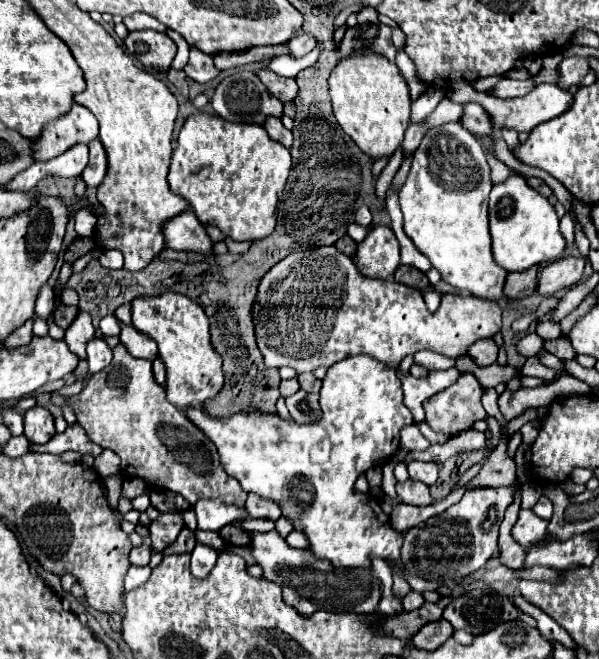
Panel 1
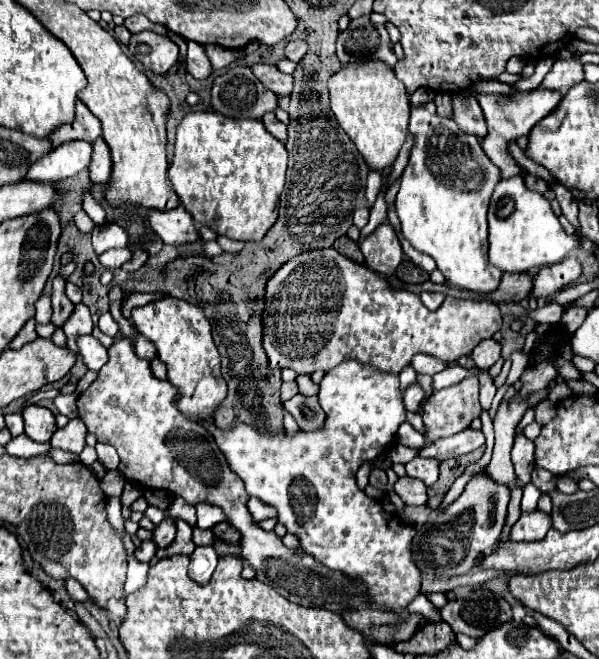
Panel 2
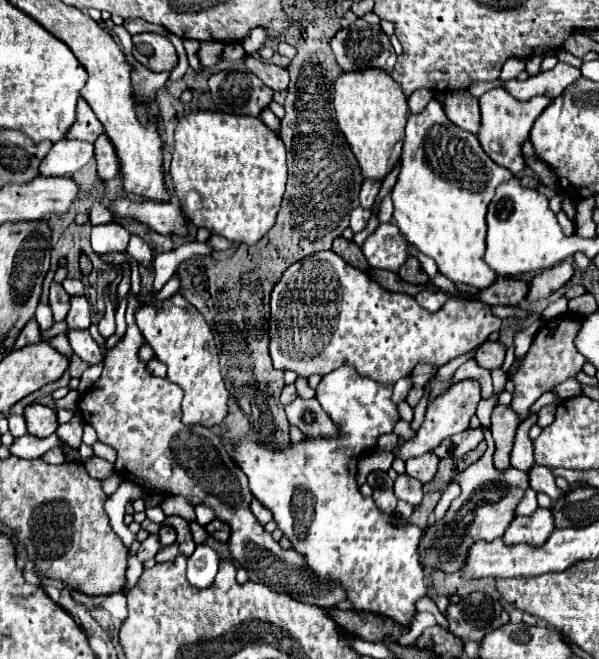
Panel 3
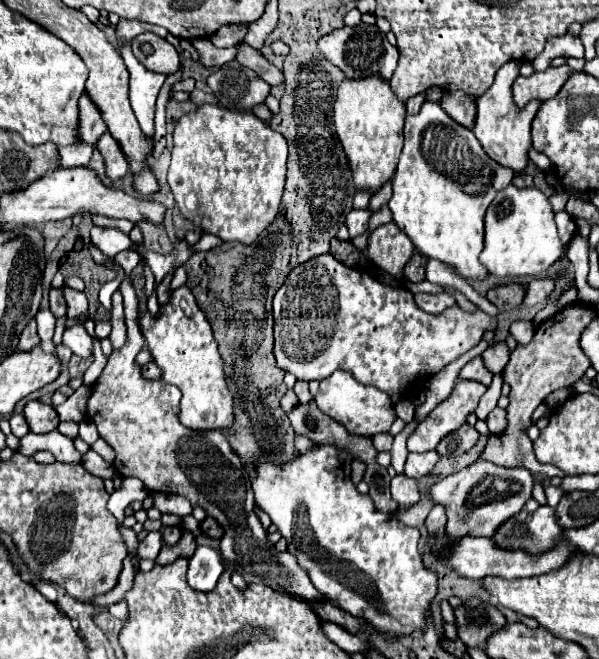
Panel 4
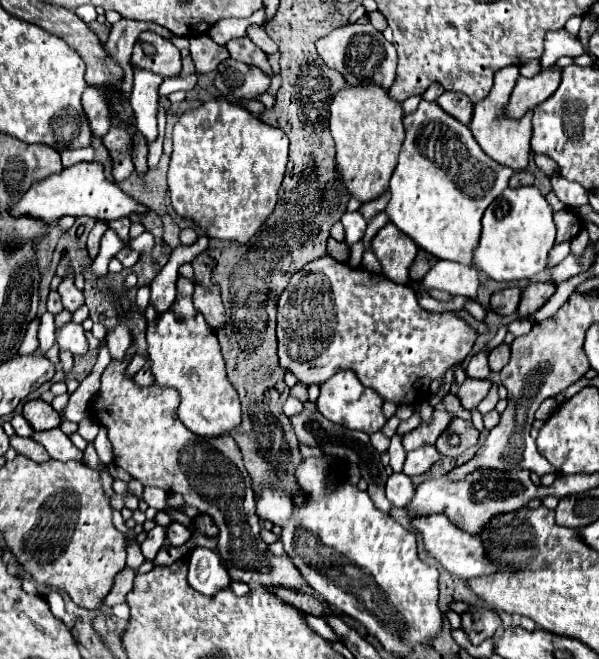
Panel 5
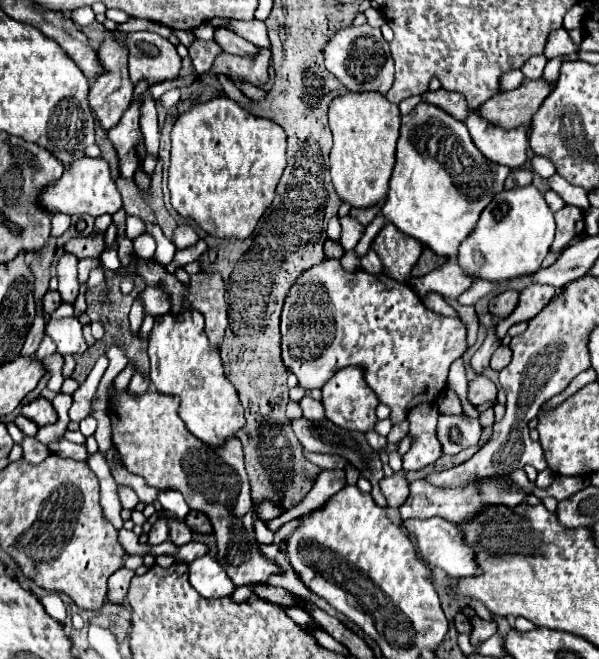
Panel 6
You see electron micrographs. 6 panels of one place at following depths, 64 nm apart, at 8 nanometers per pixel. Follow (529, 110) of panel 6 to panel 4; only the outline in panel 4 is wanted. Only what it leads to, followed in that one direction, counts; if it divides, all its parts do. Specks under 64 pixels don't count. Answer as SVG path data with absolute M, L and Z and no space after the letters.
M564 64L558 68L546 68L544 72L534 72L528 78L518 76L512 84L514 102L520 108L524 108L530 100L542 100L544 102L544 100L556 96L572 72L574 70L568 64Z

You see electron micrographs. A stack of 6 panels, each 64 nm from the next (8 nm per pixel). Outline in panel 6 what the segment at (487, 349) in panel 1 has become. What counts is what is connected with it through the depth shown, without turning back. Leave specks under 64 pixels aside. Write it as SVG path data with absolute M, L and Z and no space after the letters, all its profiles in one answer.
M498 346L496 348L496 352L492 354L492 358L490 358L490 368L492 370L502 370L502 368L506 368L508 364L510 364L510 360L512 360L512 352L510 352L510 348L508 346Z

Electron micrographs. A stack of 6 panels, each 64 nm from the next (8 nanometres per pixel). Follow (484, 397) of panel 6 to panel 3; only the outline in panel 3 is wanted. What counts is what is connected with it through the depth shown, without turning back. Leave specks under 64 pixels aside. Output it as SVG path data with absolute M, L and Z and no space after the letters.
M462 380L452 384L448 390L444 390L440 396L436 396L434 400L430 400L424 422L416 434L416 438L412 438L410 442L398 446L398 450L394 452L396 458L400 460L408 460L414 456L422 456L426 452L430 452L432 448L436 448L440 444L440 440L444 440L446 436L464 432L470 426L470 418L476 414L476 406L480 402L480 384L476 384L476 380Z

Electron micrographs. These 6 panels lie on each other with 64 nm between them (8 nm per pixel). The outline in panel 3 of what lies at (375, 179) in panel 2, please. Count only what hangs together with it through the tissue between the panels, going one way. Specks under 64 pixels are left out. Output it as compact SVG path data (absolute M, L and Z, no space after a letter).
M366 179L362 184L359 200L360 206L366 209L371 209L374 205L376 196L379 193L381 181L374 179Z

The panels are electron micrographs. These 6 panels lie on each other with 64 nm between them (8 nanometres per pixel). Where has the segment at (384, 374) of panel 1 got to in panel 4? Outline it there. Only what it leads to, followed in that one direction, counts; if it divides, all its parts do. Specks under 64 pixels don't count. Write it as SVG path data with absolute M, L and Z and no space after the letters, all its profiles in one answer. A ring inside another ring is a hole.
M336 370L332 376L320 380L320 390L314 396L318 408L326 412L330 418L340 422L350 434L356 436L374 436L380 432L388 432L392 422L396 420L396 412L392 408L392 400L386 392L380 392L378 388L360 384L350 372ZM314 444L286 464L272 464L258 458L252 476L256 504L272 518L272 524L288 540L288 552L308 570L312 584L352 616L360 616L380 632L412 634L424 628L424 614L436 596L436 574L426 570L418 554L418 528L402 524L394 514L382 514L374 502L362 496L351 480L352 456L340 456L336 446Z

